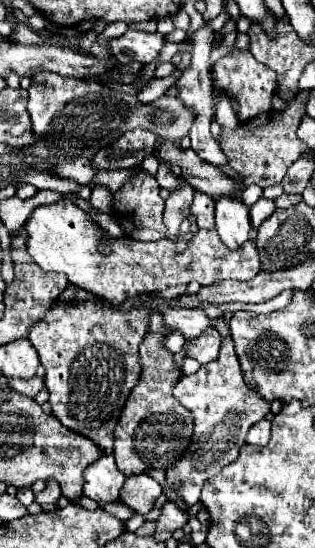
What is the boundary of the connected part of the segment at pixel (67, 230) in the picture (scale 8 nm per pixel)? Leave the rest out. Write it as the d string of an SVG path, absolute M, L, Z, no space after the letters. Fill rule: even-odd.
M68 199L54 205L36 207L24 227L30 235L28 253L36 265L40 265L44 271L64 273L72 285L78 285L114 307L122 305L130 297L174 285L188 285L192 281L198 281L200 285L212 285L224 279L250 281L260 271L260 257L254 241L246 241L240 249L230 251L220 241L216 229L199 229L184 253L178 253L170 239L144 243L128 237L112 237ZM102 241L108 245L106 257L100 253Z

